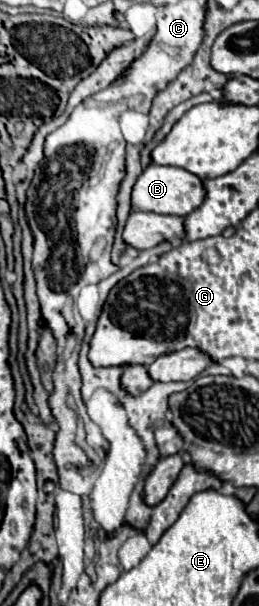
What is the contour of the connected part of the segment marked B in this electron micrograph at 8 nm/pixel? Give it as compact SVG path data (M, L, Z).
M149 165L137 177L131 189L131 211L151 211L161 215L175 215L185 217L195 207L203 203L203 183L195 175L187 175L187 171L179 167L165 167L165 165Z

